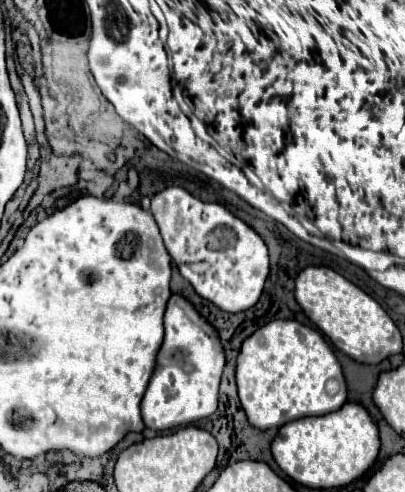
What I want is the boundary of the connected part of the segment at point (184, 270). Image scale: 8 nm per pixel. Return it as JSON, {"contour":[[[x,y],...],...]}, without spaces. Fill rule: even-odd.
{"contour":[[[169,186],[163,192],[155,194],[151,198],[151,214],[159,224],[165,248],[177,264],[181,276],[191,282],[191,286],[201,298],[213,302],[219,310],[229,314],[245,312],[257,304],[269,274],[269,254],[265,242],[253,228],[233,216],[225,206],[204,202],[179,186]]]}

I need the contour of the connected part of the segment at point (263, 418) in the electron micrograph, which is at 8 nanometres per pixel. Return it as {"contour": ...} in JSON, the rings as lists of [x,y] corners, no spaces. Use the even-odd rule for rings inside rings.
{"contour":[[[273,320],[253,332],[237,356],[239,400],[259,430],[279,428],[305,416],[323,416],[339,410],[347,400],[341,366],[323,336],[297,320]]]}

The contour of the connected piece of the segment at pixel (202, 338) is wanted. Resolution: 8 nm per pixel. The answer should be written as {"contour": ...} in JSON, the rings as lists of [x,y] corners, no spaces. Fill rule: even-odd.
{"contour":[[[173,294],[169,298],[167,312],[165,312],[165,340],[157,354],[157,366],[155,366],[153,378],[141,402],[141,414],[143,414],[145,426],[157,432],[163,432],[163,430],[185,426],[211,416],[219,404],[219,382],[221,382],[223,366],[225,366],[225,354],[219,338],[213,332],[209,332],[209,322],[205,322],[203,318],[197,320],[195,316],[191,316],[191,312],[185,312],[183,296]],[[185,364],[191,364],[193,372],[185,372]]]}

